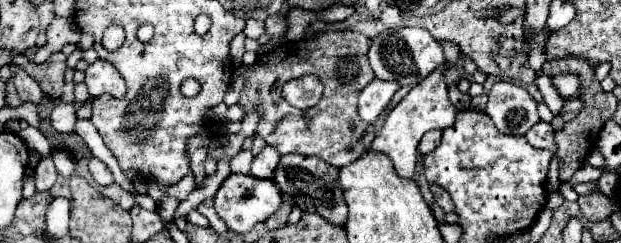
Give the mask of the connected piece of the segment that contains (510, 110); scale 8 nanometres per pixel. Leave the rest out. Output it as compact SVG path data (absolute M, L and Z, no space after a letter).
M496 82L492 86L486 114L502 134L526 134L540 120L528 90L510 82Z

